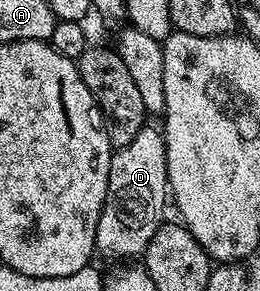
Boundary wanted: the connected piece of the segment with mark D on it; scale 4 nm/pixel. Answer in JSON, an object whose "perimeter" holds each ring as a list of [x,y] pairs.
{"perimeter":[[[145,124],[138,132],[138,136],[134,136],[134,140],[130,140],[130,144],[119,147],[113,153],[110,160],[110,176],[108,177],[108,187],[106,188],[106,200],[104,201],[104,207],[100,213],[100,219],[96,225],[96,248],[99,257],[104,258],[116,258],[112,260],[136,260],[143,255],[144,249],[150,244],[150,240],[154,236],[154,232],[158,232],[158,228],[165,221],[166,215],[164,215],[164,198],[166,202],[166,195],[169,193],[168,188],[168,169],[166,168],[166,144],[164,143],[163,133],[159,129],[156,130],[152,127],[152,124]]]}

